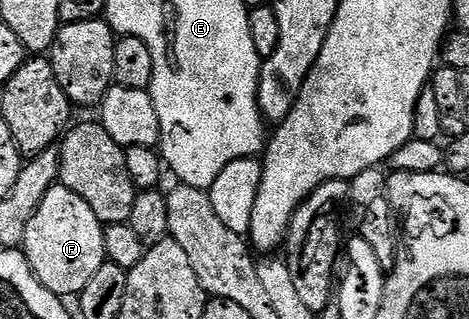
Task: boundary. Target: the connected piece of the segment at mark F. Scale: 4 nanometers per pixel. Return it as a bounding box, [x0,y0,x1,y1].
[22,182,106,298]

